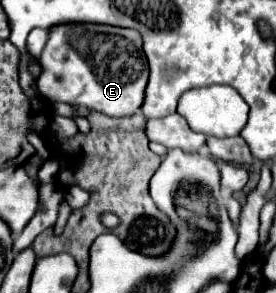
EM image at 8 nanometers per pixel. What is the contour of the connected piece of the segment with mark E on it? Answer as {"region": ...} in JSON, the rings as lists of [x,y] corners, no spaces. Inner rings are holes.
{"region":[[[66,22],[48,28],[48,42],[38,58],[40,76],[36,80],[38,90],[44,98],[52,102],[68,102],[78,106],[88,106],[92,110],[104,112],[108,116],[120,118],[130,116],[140,110],[144,102],[144,90],[148,84],[148,64],[142,52],[142,36],[130,28],[118,28],[108,24],[90,24],[90,22]]]}

